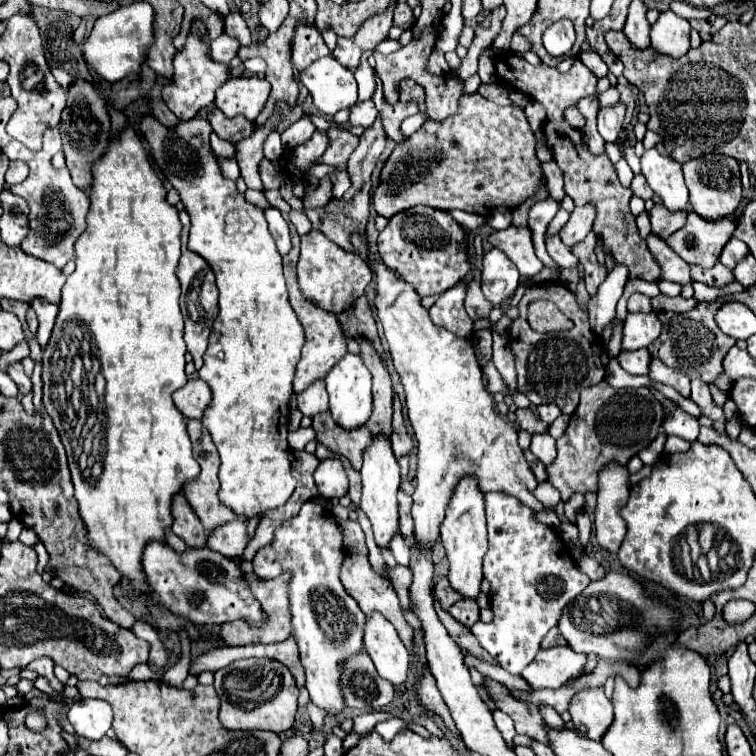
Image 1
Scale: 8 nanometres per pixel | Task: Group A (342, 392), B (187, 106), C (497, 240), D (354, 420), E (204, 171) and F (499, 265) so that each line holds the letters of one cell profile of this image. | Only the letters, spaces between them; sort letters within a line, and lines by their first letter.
A D
B
C
E
F

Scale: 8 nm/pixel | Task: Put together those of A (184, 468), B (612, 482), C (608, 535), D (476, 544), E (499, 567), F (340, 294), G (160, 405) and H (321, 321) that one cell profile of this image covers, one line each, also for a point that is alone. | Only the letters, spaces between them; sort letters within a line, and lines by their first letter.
A G
B C
D
E
F
H

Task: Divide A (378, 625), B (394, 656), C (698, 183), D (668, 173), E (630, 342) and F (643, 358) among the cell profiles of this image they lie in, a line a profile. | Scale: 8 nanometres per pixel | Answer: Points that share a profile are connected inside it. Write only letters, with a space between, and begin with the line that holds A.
A B
C
D
E
F

